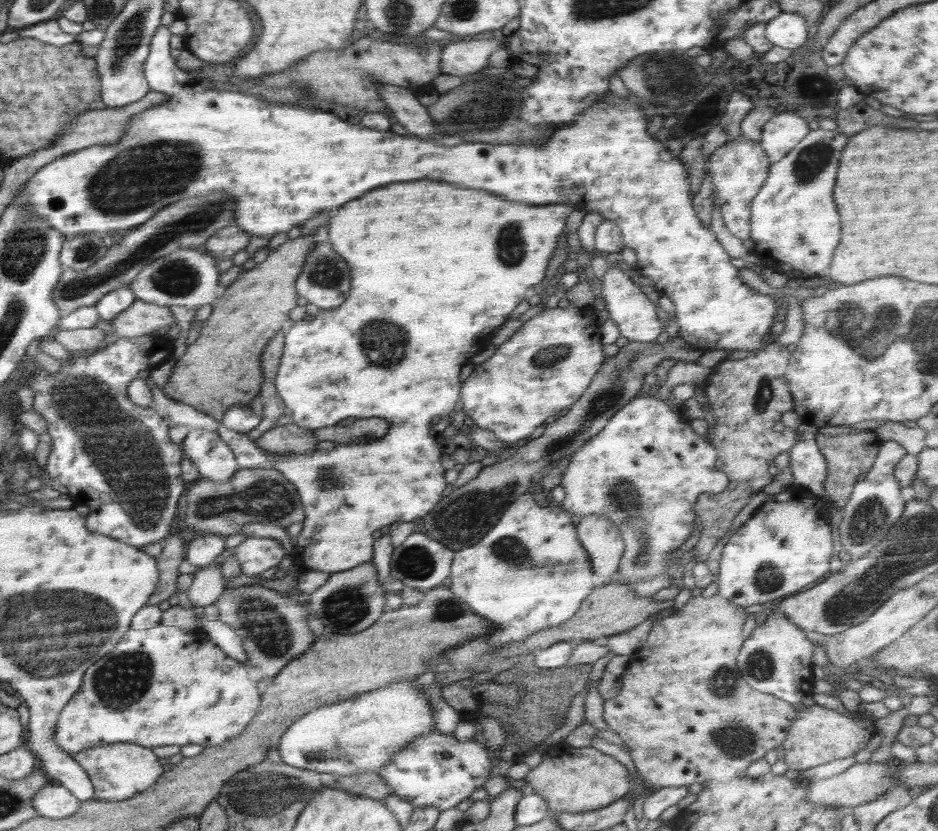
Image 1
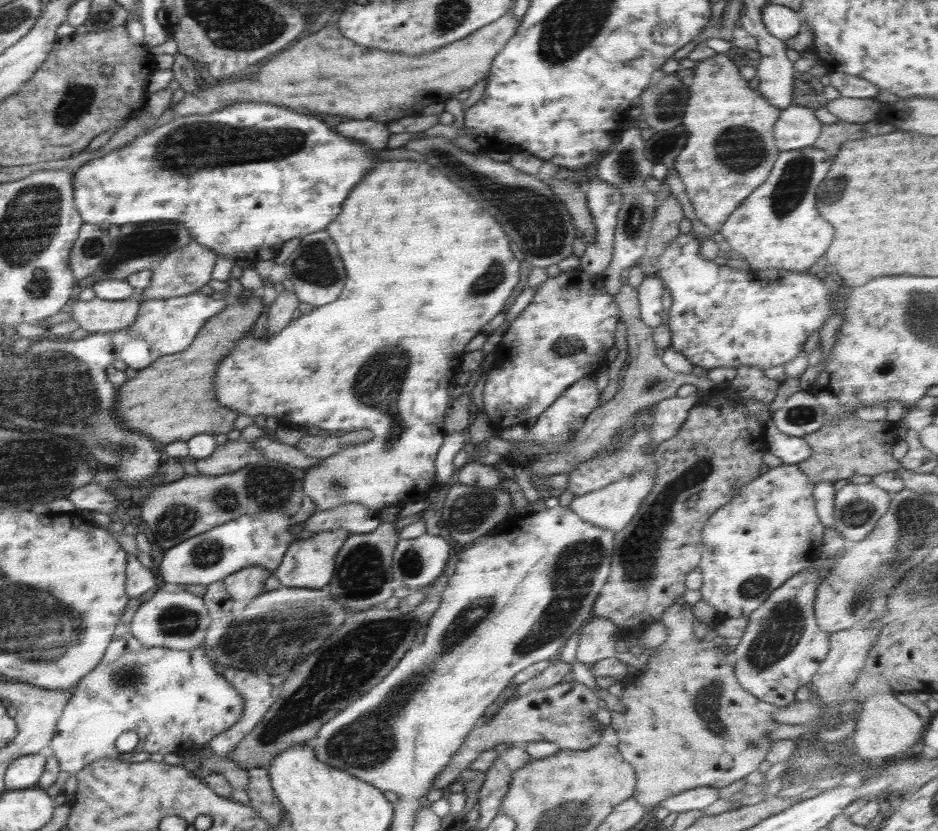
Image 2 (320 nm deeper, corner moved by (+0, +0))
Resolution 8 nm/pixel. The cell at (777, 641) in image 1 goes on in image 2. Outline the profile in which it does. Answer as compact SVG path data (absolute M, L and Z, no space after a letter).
M810 561L802 571L782 583L748 617L740 642L730 653L740 686L759 700L778 707L796 702L795 692L808 684L829 651L831 633L820 630L815 619L816 591L820 569Z

